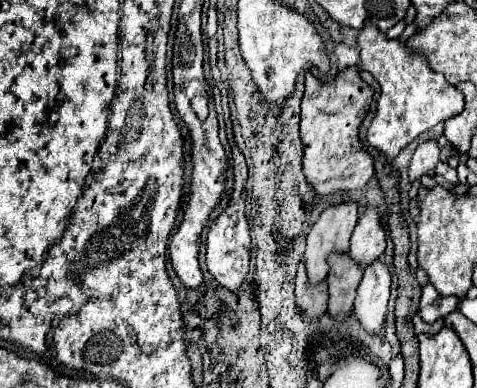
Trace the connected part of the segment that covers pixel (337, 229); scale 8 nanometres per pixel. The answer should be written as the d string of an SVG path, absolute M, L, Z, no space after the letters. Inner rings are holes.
M347 201L347 203L341 203L341 205L327 207L321 213L319 221L311 227L311 231L307 235L307 247L305 247L305 253L303 253L303 265L305 265L305 271L307 271L309 285L317 285L317 283L325 281L327 271L329 271L327 257L331 253L349 253L349 239L351 239L355 225L357 225L357 215L359 215L357 203Z

